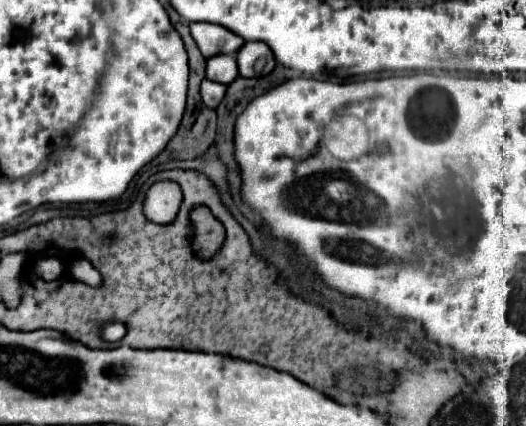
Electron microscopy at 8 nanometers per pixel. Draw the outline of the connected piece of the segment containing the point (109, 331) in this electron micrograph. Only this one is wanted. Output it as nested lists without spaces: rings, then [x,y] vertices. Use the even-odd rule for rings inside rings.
[[[117,321],[109,322],[101,327],[101,339],[107,339],[109,343],[123,339],[125,333],[127,333],[125,325]]]

